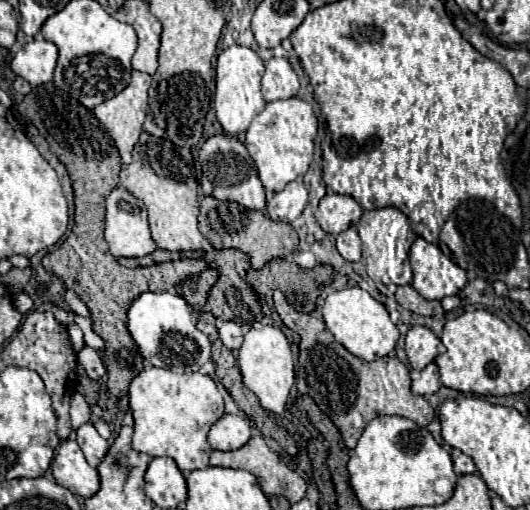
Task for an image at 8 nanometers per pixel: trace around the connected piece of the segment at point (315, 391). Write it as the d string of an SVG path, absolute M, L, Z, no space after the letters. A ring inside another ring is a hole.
M276 290L274 292L274 308L276 312L280 314L282 322L300 334L300 356L298 356L298 372L296 372L296 386L298 386L298 392L300 394L308 394L314 398L314 402L320 406L320 410L324 414L330 416L330 420L340 428L340 434L346 442L348 448L354 448L358 444L358 438L362 436L364 428L368 426L368 422L374 418L374 416L380 416L380 414L396 414L396 416L402 416L402 418L408 418L412 422L416 422L418 426L426 426L428 422L434 420L434 408L426 402L424 396L416 396L412 394L410 390L410 370L404 362L400 362L396 356L386 356L386 358L378 358L374 362L366 362L366 360L360 360L356 358L354 354L350 354L342 344L338 344L334 340L334 336L330 334L330 330L326 328L324 320L318 320L314 318L312 314L302 314L302 312L296 312L288 302L286 302L286 296Z

